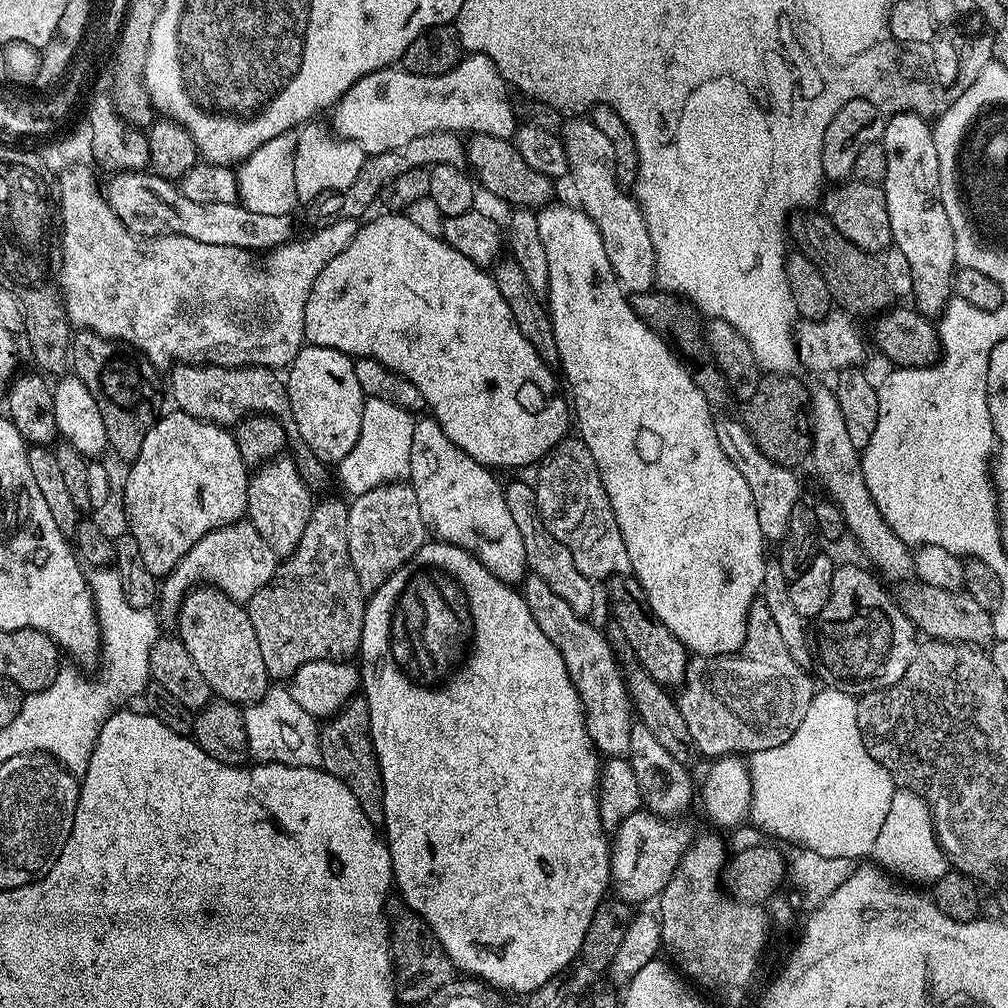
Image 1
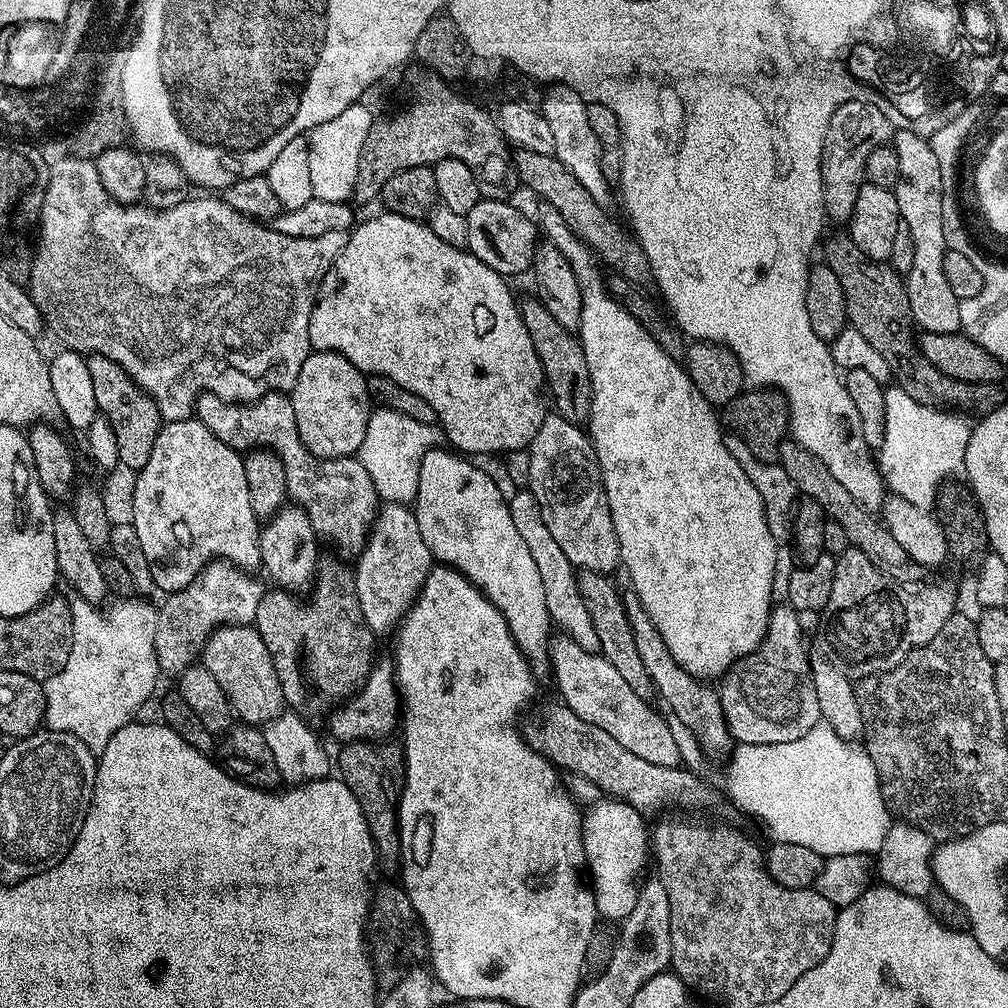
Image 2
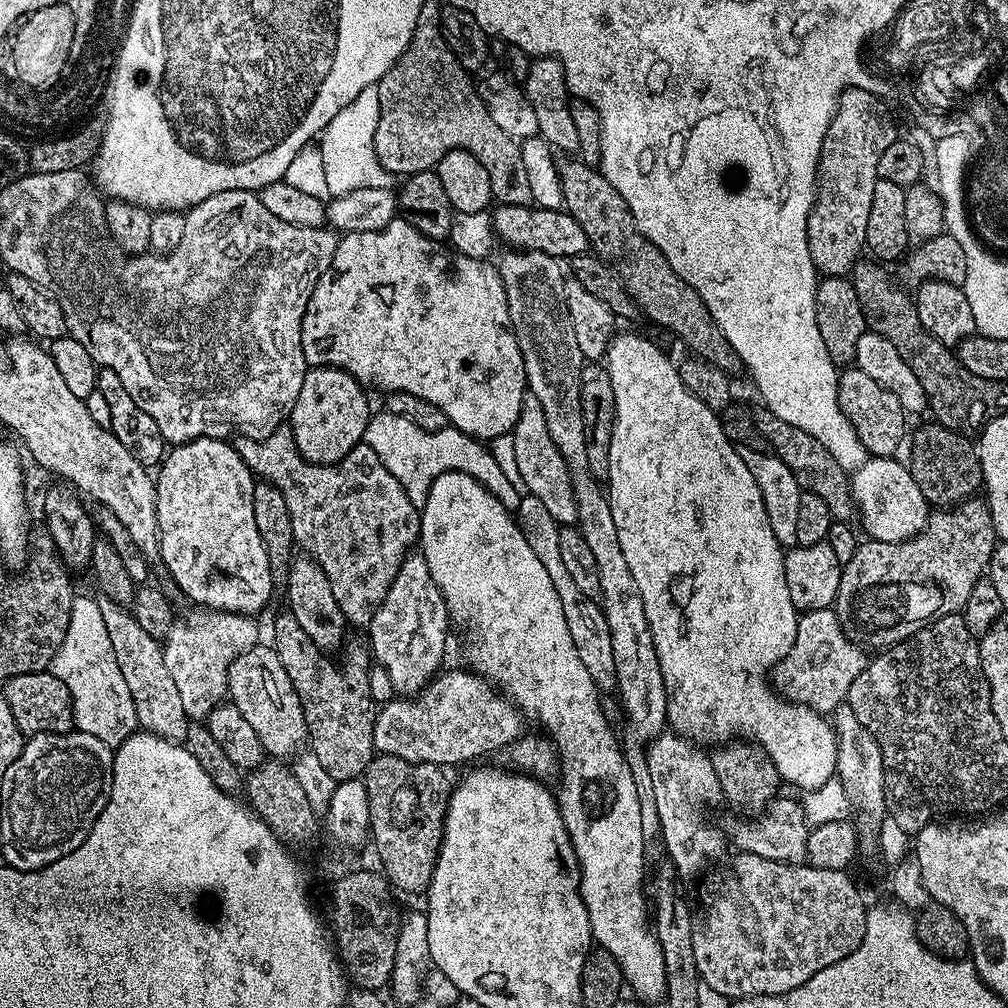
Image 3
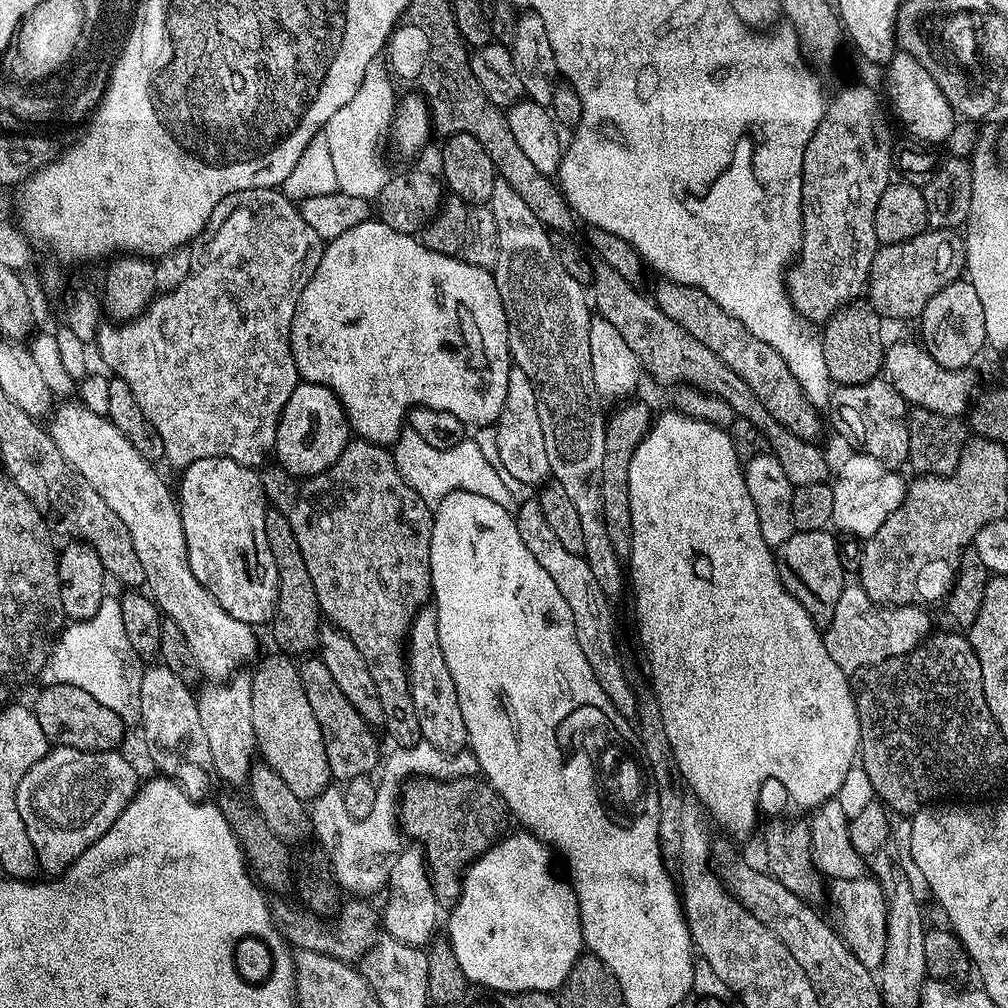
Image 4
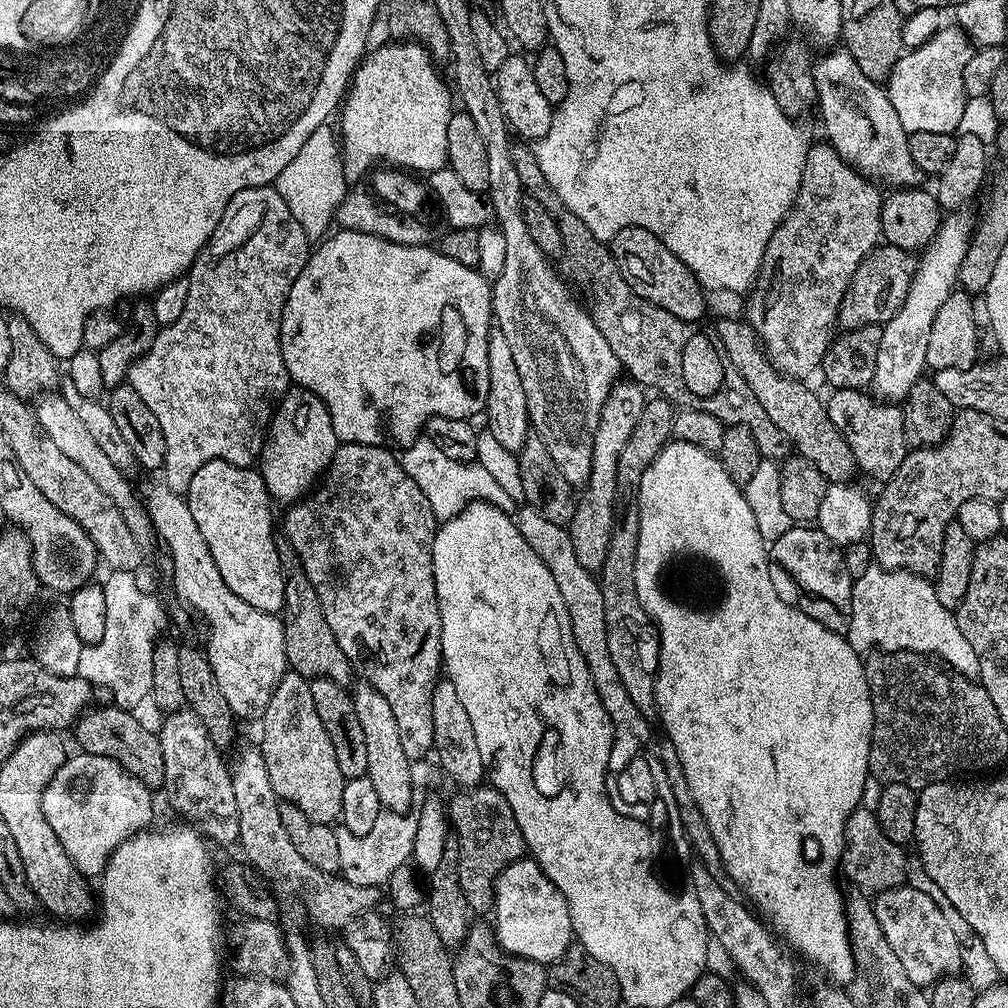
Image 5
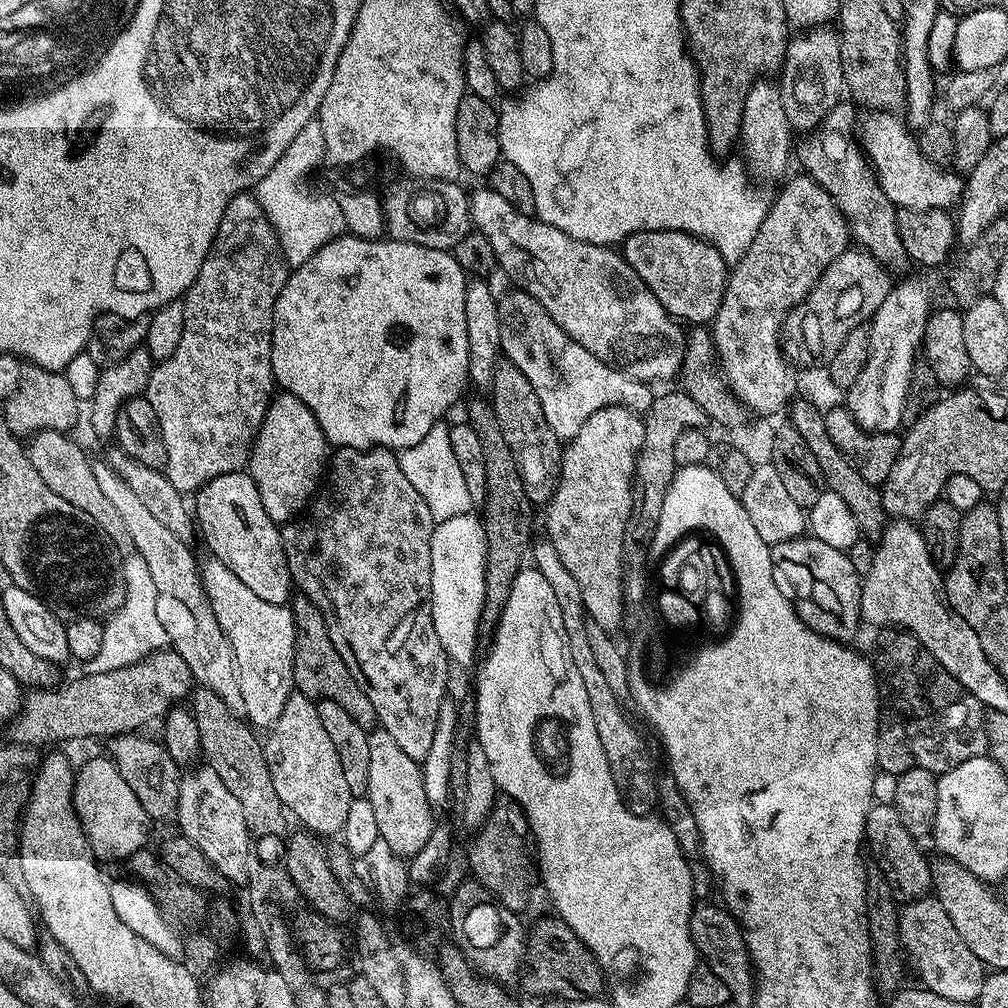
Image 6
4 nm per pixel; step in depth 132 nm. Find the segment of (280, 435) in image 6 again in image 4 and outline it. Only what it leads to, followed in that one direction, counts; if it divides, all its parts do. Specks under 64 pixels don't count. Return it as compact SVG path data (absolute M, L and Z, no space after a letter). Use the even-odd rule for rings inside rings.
M301 382L296 385L294 394L290 394L290 402L286 402L280 415L274 456L280 459L277 460L279 467L285 468L292 476L317 476L338 462L349 439L348 419L340 399L326 386Z

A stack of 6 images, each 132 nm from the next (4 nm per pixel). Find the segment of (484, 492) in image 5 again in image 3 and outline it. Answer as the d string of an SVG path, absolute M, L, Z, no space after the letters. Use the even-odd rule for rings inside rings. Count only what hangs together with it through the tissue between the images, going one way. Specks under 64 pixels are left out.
M383 410L377 412L377 416L375 413L368 417L363 443L368 444L370 450L378 454L382 466L386 466L386 470L390 470L394 478L398 478L398 486L406 490L406 498L410 498L416 508L423 509L430 494L430 486L434 486L434 478L447 472L470 474L470 478L486 486L486 490L490 490L490 494L494 494L494 498L498 498L498 502L502 502L502 506L510 510L515 510L520 505L522 492L517 481L510 472L508 477L507 470L496 461L496 456L488 449L491 447L487 443L451 426L431 432L422 430L422 426L414 426L414 422L398 414Z

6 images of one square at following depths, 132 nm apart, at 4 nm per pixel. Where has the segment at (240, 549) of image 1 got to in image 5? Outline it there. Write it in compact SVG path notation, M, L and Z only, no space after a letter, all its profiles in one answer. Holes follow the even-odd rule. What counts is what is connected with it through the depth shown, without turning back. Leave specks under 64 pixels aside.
M255 743L235 749L236 757L230 760L234 802L238 805L239 847L244 847L247 863L269 884L281 901L293 900L320 928L343 930L353 924L359 915L373 911L380 900L381 889L374 884L355 884L339 874L324 872L318 866L306 862L302 854L290 842L286 826L282 826L282 803L270 786L270 774L266 774L266 762Z

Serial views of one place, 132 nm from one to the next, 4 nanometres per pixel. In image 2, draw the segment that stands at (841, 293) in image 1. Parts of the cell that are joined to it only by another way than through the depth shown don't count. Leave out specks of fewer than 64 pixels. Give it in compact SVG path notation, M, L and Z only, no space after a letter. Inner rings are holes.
M851 235L832 236L823 241L823 263L838 274L838 282L842 282L842 294L846 298L846 314L848 323L886 362L894 373L895 383L910 398L914 398L919 404L926 404L929 408L943 409L945 406L961 404L964 408L972 408L977 404L980 410L996 408L1002 402L1002 396L996 386L977 386L963 384L961 380L950 378L942 374L926 358L918 347L917 337L914 335L914 325L910 314L910 298L905 281L901 273L896 272L887 263L879 260L871 260L853 242Z

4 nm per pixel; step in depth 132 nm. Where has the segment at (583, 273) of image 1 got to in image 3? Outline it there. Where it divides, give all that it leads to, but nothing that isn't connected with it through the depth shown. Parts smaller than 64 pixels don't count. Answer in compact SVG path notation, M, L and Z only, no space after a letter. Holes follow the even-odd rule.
M622 332L613 335L606 357L610 386L614 386L616 407L616 417L610 434L606 495L610 514L614 514L614 526L618 529L618 542L622 546L626 566L630 566L630 574L634 574L634 583L642 594L642 607L646 609L646 622L650 622L654 650L658 650L658 666L662 666L662 682L666 682L668 699L667 727L683 736L685 740L700 746L716 746L733 738L755 742L760 751L768 757L781 781L789 780L794 787L804 788L803 790L821 788L827 780L836 776L836 732L821 713L807 708L805 704L794 704L791 700L785 700L774 691L770 683L770 673L775 669L776 663L786 658L796 637L798 609L794 606L790 598L790 589L786 586L785 549L780 547L778 538L774 538L774 530L770 530L770 518L766 518L766 502L762 502L762 490L758 490L754 474L750 474L746 462L742 462L737 445L733 444L722 430L717 412L710 410L706 402L698 402L698 398L694 398L694 394L686 390L679 367L675 363L671 364L667 354L658 345L651 344L646 337Z

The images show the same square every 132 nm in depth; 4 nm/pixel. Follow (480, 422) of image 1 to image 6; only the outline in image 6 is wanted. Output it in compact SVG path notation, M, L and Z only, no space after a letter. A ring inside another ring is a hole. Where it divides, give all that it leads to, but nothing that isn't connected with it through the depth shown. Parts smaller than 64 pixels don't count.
M341 234L336 239L326 242L306 262L295 265L288 273L288 280L282 286L282 294L278 294L278 302L274 306L274 318L272 319L272 373L277 385L287 395L298 398L310 406L314 418L318 418L318 426L322 426L322 434L328 439L329 445L336 448L386 448L389 450L399 450L414 446L414 442L422 442L426 434L435 424L441 423L445 419L444 415L455 406L460 400L460 395L464 392L464 387L469 387L468 367L470 366L470 338L468 337L468 327L466 326L466 290L468 289L469 277L464 268L457 262L455 255L451 251L443 248L431 248L430 246L418 246L414 242L398 242L391 238L381 238L379 240L364 240L360 236L351 234Z

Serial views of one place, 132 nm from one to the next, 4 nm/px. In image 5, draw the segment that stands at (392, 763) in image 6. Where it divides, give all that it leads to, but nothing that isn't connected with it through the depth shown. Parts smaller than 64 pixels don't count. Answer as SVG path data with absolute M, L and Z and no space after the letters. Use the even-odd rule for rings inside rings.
M366 682L355 685L352 692L354 710L358 714L358 722L362 725L362 734L366 737L366 766L370 782L374 782L374 790L378 790L378 802L381 809L389 812L407 813L412 804L412 765L402 750L402 742L398 739L398 722L394 722L394 714L390 710L390 702L374 690Z

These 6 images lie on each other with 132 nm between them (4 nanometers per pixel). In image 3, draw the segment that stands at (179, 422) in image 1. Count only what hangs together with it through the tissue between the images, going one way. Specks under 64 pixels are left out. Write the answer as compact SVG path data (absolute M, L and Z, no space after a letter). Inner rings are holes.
M200 436L185 444L177 444L165 455L158 465L158 471L154 476L156 486L156 535L160 541L159 563L164 563L166 571L172 575L172 580L193 600L193 605L213 612L241 612L243 616L255 617L268 604L272 596L274 585L270 574L270 562L266 558L266 546L258 534L258 525L254 523L254 486L257 481L252 471L242 462L242 458L236 452L235 447L228 440L215 440Z

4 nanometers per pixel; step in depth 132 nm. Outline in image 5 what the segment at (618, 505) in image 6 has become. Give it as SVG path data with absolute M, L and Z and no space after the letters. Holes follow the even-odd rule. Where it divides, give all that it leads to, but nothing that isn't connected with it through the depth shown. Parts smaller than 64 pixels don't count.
M624 378L610 390L600 411L598 430L594 434L590 478L588 483L583 485L582 499L577 503L571 524L567 525L568 536L574 542L574 554L578 554L578 562L582 562L582 566L586 566L586 570L593 574L599 573L602 562L606 562L606 546L610 546L612 526L616 523L618 454L622 454L638 418L642 418L645 403L645 389L631 379Z

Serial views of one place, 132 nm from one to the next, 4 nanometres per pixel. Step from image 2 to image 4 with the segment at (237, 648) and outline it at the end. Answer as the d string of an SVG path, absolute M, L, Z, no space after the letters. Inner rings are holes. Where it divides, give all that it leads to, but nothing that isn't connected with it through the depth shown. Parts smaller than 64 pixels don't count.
M279 650L273 653L264 661L261 659L255 665L256 672L251 673L256 746L263 763L268 764L300 800L311 802L333 783L330 762L326 762L326 742L322 742L322 726L318 726L318 718L314 718L314 710L310 710L310 701L306 699L306 690L302 690L297 661Z

